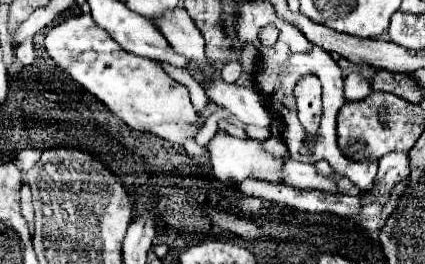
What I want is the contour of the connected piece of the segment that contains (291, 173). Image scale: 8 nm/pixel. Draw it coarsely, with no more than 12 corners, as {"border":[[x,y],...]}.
{"border":[[285,160],[283,172],[293,186],[333,190],[335,180],[309,162]]}

